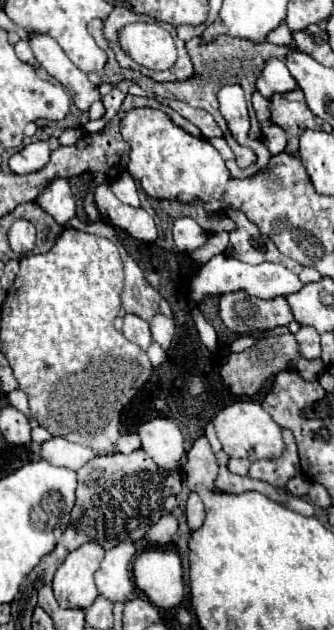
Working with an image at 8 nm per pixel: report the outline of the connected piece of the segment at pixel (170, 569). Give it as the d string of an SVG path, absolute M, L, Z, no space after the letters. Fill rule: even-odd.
M144 550L132 566L134 584L158 608L174 608L184 600L182 560L178 550Z

